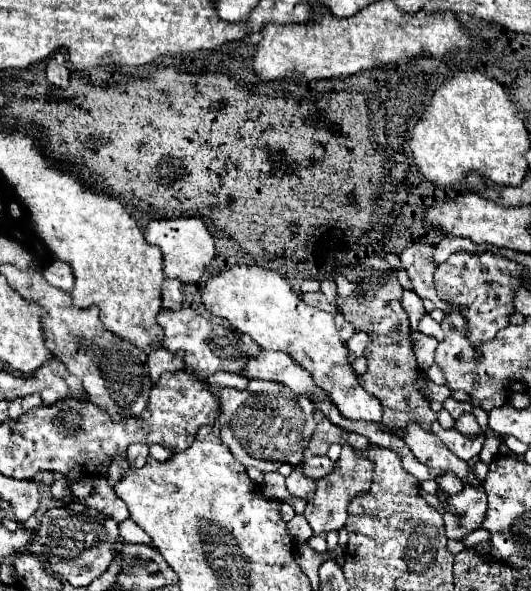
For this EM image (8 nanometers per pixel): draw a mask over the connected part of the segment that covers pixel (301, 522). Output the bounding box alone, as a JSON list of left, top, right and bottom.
[287,515,313,541]

